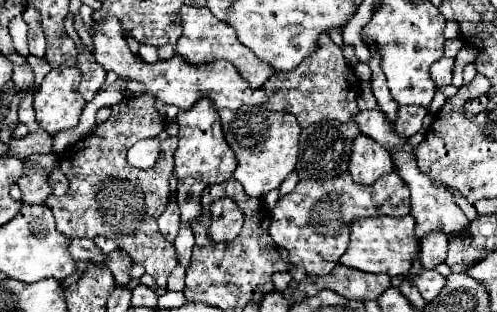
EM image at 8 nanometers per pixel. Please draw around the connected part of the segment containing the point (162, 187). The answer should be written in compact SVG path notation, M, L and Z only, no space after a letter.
M141 94L135 98L125 98L119 104L111 108L111 116L99 124L87 138L79 140L75 146L71 146L65 156L61 158L61 168L65 176L69 178L69 192L61 198L49 196L47 206L53 210L57 228L69 236L69 238L95 238L95 236L105 236L113 238L121 250L125 250L135 264L141 264L147 274L151 274L157 280L159 288L165 288L165 282L171 274L171 270L179 264L175 246L169 244L165 238L161 238L157 230L157 218L163 214L163 210L169 204L169 178L173 172L173 153L178 146L179 139L177 136L168 137L160 146L161 153L159 160L155 162L153 168L149 170L139 170L133 168L127 162L127 150L143 138L155 138L165 126L163 116L155 110L151 94Z

